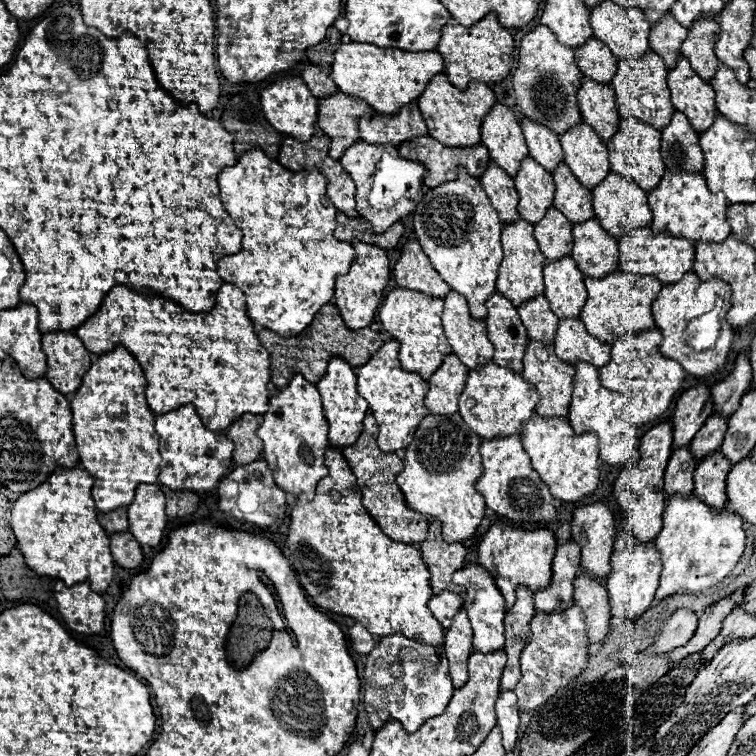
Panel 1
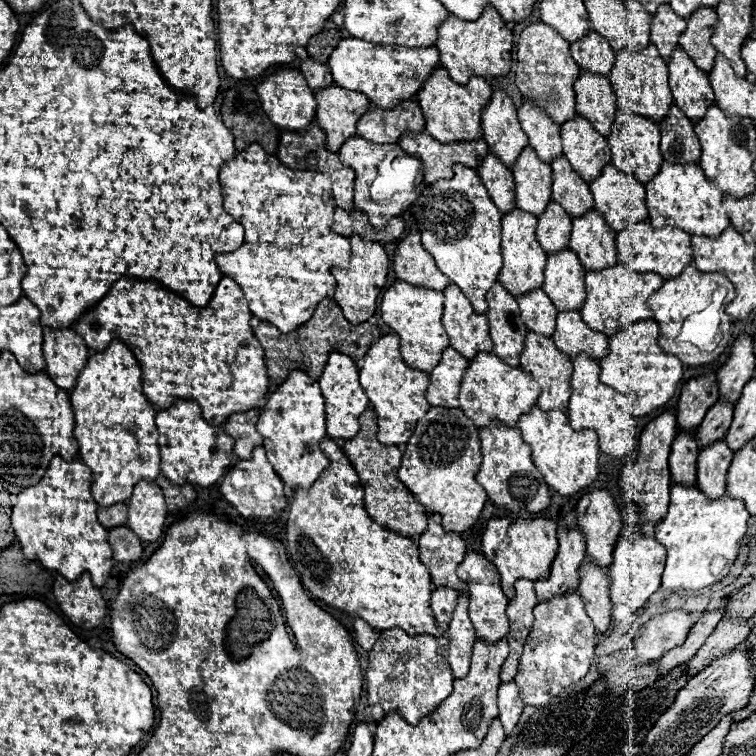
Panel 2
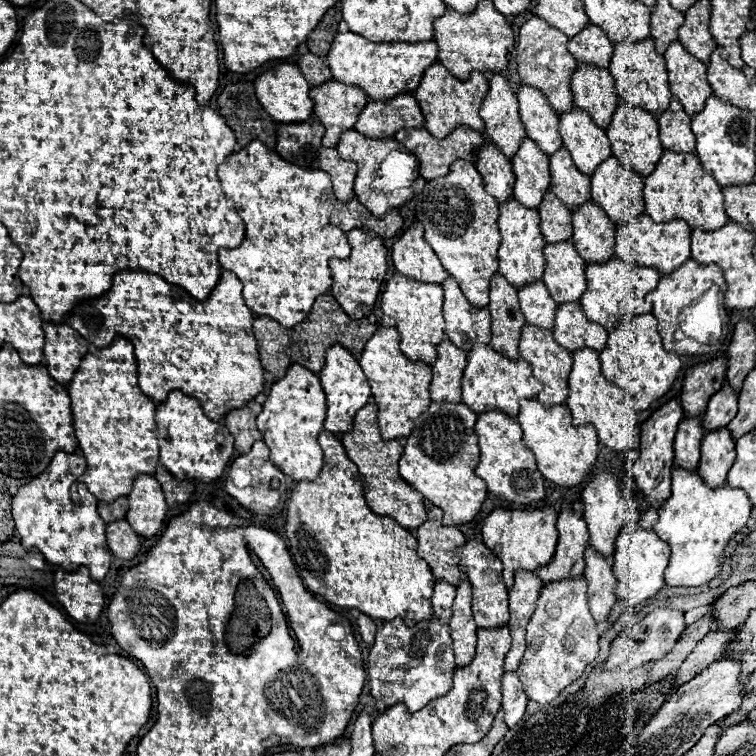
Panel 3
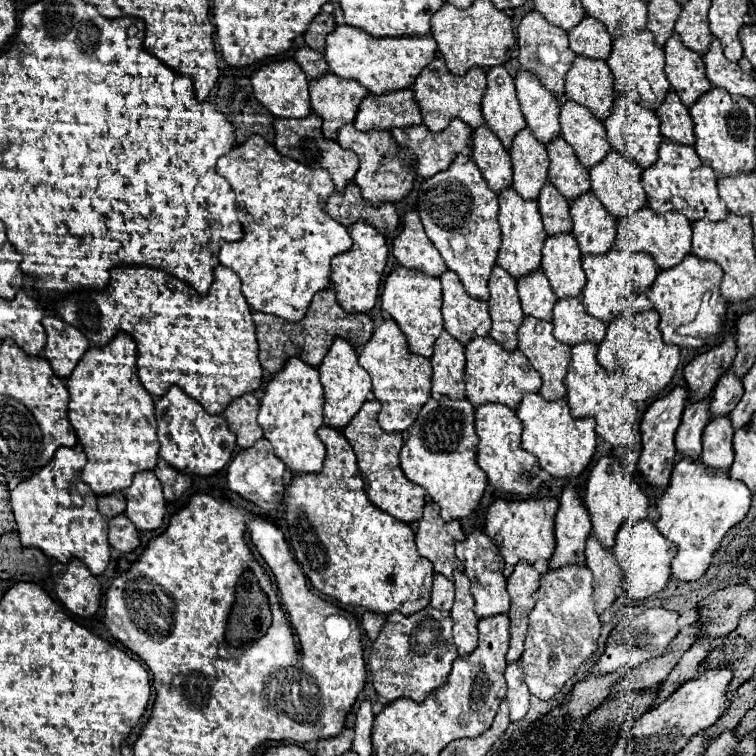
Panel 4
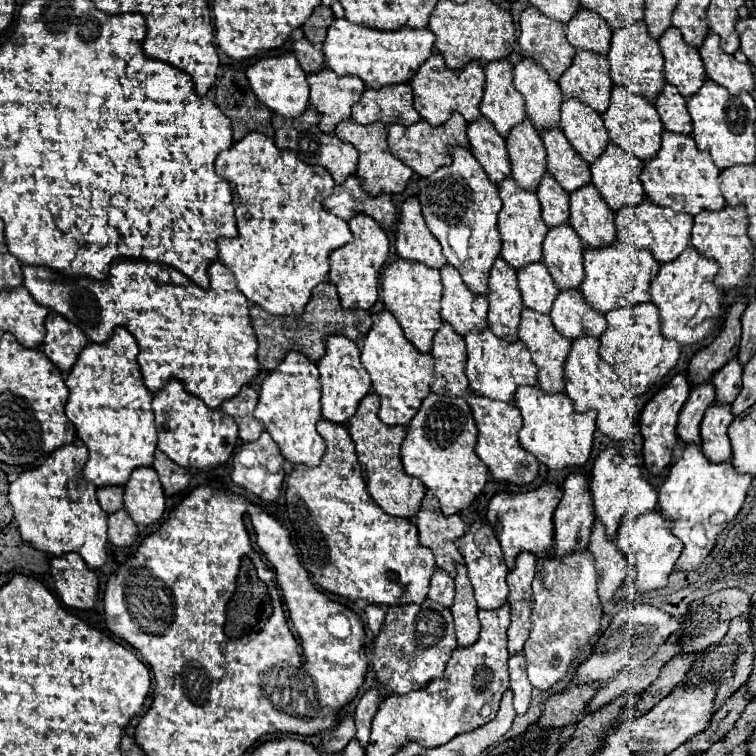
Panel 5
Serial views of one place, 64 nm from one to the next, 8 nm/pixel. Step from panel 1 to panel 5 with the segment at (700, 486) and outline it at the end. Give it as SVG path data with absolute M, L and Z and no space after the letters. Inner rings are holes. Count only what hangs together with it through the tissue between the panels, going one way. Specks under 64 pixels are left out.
M712 404L702 420L702 452L708 460L714 460L714 464L722 464L722 460L732 458L730 450L730 438L728 428L732 424L734 416L730 406L718 406Z

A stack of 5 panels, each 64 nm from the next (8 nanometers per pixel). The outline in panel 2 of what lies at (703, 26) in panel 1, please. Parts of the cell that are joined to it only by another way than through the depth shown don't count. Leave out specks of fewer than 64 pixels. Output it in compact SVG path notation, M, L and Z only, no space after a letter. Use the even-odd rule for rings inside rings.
M698 8L698 12L694 12L688 18L686 32L680 38L680 48L706 74L712 72L712 66L716 60L716 50L710 42L714 34L714 24L716 24L716 12L710 8Z

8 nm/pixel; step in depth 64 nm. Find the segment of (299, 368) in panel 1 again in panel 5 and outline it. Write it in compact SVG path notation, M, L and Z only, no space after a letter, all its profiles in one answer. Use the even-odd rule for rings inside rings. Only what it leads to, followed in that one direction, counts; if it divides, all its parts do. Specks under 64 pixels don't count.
M328 282L318 284L318 288L314 288L312 298L302 316L276 318L276 314L268 314L262 308L252 306L250 318L252 318L252 326L256 330L256 338L258 338L258 362L264 370L278 368L278 364L284 360L284 356L288 352L300 352L308 360L316 362L326 352L326 336L338 334L338 336L346 336L354 342L362 342L366 338L366 332L370 332L370 328L374 324L372 316L366 310L342 310L338 294L336 294L336 286L328 284Z

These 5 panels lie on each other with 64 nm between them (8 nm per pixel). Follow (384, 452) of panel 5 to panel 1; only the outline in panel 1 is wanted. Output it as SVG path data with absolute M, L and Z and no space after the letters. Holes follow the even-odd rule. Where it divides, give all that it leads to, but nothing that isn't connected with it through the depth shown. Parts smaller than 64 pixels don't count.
M368 414L364 418L364 432L360 434L358 442L354 446L342 450L344 458L348 460L352 472L358 480L364 508L370 512L370 516L376 520L376 524L382 528L382 532L386 536L390 536L394 542L402 542L402 544L422 542L428 534L428 522L424 516L420 516L418 512L414 512L406 506L404 496L396 484L396 476L402 470L402 460L396 454L380 452L380 448L376 446L376 436L378 436L376 420L372 414Z

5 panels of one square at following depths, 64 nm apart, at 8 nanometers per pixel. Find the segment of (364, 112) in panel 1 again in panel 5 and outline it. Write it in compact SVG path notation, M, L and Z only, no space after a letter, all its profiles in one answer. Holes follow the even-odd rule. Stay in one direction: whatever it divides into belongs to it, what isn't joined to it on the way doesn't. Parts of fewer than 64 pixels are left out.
M324 68L308 76L310 104L318 114L328 116L332 122L320 122L322 132L334 134L334 128L352 118L352 106L366 90L364 82L356 76L338 76L330 68Z

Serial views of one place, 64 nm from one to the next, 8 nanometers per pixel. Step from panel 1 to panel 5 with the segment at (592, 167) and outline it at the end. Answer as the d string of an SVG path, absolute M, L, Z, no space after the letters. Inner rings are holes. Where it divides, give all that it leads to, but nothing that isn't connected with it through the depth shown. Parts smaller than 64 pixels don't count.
M568 98L562 104L560 116L562 116L560 128L568 142L588 164L594 164L604 154L610 142L602 116L574 98Z

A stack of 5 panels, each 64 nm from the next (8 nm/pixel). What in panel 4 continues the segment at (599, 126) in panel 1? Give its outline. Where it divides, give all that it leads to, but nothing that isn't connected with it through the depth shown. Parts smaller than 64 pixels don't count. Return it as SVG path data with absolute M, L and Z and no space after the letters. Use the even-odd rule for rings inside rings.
M578 56L566 74L566 98L590 108L590 112L604 122L616 98L614 78L606 62Z

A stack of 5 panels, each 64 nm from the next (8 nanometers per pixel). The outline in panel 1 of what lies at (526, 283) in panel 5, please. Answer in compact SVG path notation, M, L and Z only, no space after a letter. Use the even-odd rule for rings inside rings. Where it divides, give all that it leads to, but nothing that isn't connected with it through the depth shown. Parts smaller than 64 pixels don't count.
M538 296L518 308L518 314L528 330L530 340L538 340L542 344L554 344L554 336L558 330L558 318L548 306L544 296Z

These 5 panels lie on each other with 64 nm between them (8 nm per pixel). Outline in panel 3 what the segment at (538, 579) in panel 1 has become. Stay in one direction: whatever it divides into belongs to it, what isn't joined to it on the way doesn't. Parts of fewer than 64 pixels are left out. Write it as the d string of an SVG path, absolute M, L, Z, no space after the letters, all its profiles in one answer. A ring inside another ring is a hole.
M550 506L532 508L532 510L504 510L504 508L496 508L484 520L482 540L494 552L494 556L500 558L502 576L504 576L506 588L510 590L516 570L536 572L538 568L550 564L550 560L554 556L556 542L558 542L556 512Z

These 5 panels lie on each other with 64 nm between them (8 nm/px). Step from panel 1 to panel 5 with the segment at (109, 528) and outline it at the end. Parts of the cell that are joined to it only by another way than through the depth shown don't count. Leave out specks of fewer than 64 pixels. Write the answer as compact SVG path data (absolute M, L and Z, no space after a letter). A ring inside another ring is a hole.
M106 486L106 488L100 488L96 494L98 494L100 508L102 508L106 514L118 512L118 510L124 508L122 488L120 488L120 486Z

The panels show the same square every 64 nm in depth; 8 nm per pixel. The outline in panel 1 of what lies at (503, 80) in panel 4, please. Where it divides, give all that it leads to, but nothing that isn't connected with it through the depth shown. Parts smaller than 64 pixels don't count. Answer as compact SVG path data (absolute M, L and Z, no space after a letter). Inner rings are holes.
M496 104L482 122L482 144L488 148L490 158L504 168L510 178L516 176L520 160L528 154L522 128L508 106Z

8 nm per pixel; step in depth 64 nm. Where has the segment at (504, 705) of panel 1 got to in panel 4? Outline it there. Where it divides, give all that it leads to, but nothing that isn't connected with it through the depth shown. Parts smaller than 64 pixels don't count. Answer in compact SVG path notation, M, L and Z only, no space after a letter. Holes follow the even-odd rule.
M520 662L510 664L504 672L506 678L506 700L510 706L510 722L516 722L526 716L530 706L530 692L526 690L526 684L522 680L522 666Z

